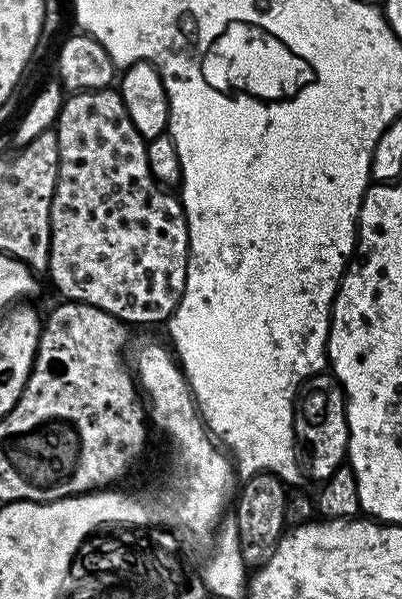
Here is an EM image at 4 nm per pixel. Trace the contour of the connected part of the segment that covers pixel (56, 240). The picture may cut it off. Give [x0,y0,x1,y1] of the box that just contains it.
[48,87,190,324]

